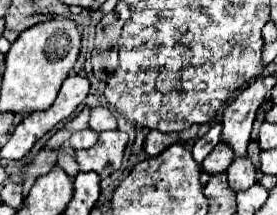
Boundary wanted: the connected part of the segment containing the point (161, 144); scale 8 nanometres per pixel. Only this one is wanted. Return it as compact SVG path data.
M150 131L144 141L144 151L148 149L148 155L154 157L154 155L162 153L164 147L168 147L172 143L178 143L178 133L172 133L172 137L168 137L168 135L164 137L164 133L160 133L160 131Z

